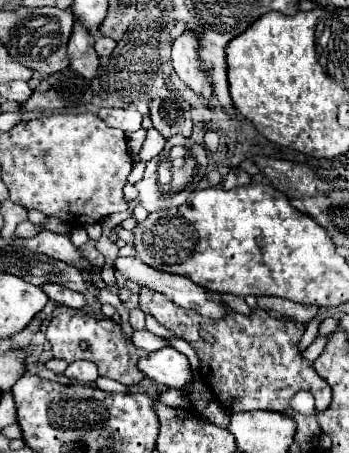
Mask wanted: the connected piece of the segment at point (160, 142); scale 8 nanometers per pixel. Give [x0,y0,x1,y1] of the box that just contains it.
[137,128,165,163]

